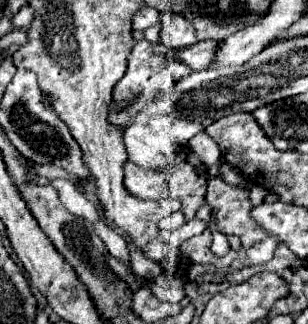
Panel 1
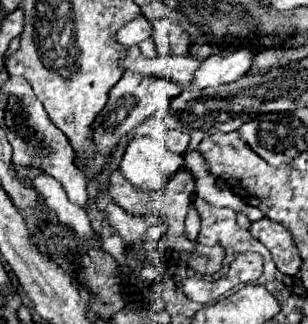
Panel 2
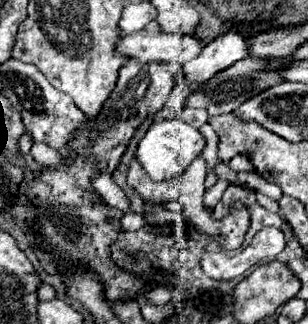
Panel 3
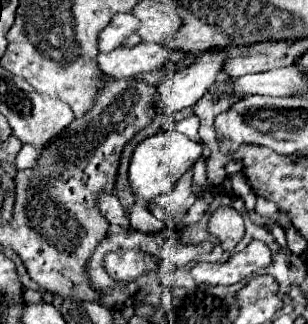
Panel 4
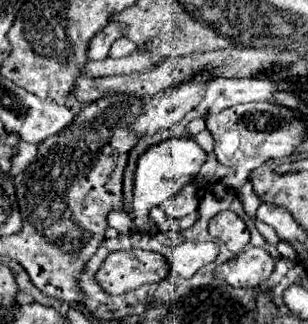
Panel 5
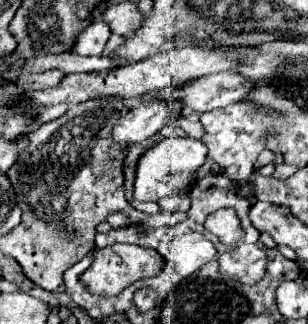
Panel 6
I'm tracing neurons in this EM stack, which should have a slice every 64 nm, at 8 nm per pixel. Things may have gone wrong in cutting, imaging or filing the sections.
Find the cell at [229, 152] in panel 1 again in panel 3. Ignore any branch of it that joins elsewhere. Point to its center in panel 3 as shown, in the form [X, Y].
[305, 171]

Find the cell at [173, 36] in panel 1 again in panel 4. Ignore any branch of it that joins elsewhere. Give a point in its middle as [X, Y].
[157, 21]

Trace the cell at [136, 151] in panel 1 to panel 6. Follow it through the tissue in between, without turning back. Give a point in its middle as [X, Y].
[169, 167]

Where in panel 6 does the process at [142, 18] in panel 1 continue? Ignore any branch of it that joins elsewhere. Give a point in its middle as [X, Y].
[91, 41]

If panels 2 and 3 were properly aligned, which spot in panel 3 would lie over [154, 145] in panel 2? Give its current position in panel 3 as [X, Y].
[170, 124]

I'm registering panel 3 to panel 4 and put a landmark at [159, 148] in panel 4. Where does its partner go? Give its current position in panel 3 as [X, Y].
[169, 138]

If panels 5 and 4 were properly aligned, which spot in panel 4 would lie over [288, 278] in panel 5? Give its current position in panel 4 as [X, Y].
[285, 274]

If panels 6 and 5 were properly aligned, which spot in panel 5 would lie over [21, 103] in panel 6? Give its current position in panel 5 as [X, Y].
[23, 109]

